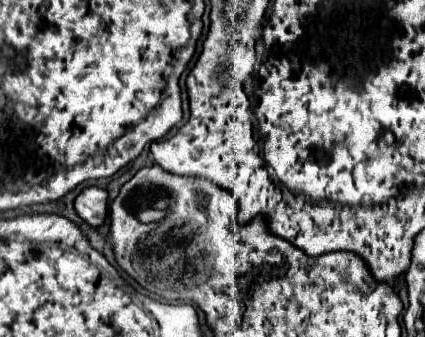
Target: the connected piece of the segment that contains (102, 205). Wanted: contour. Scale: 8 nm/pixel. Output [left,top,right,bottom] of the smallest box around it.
[74,186,108,228]

